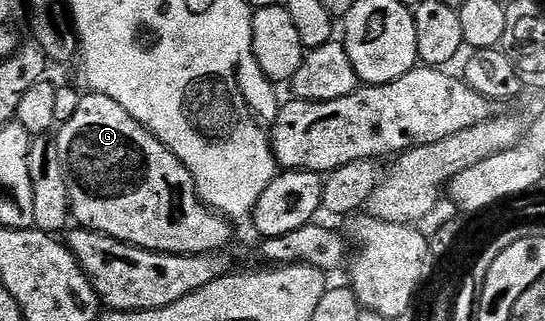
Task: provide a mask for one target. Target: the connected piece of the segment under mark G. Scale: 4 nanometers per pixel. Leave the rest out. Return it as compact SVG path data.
M89 92L81 96L78 103L78 111L74 111L74 119L63 122L59 126L58 132L54 137L56 150L58 151L58 163L62 167L62 179L66 179L66 191L68 192L68 203L70 213L73 218L76 217L81 226L86 229L93 229L95 233L104 233L107 237L113 237L115 241L124 241L127 245L136 245L139 249L148 249L152 253L168 253L178 257L190 257L192 255L202 255L203 253L218 252L227 250L232 244L232 229L227 220L221 217L219 213L208 208L200 200L196 193L196 185L192 181L190 171L171 151L149 129L143 129L139 123L128 112L126 107L118 107L114 99L110 99L101 93Z

